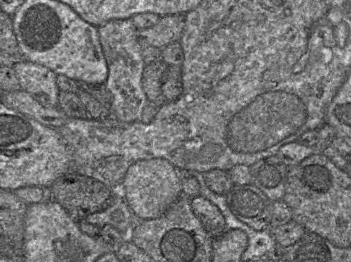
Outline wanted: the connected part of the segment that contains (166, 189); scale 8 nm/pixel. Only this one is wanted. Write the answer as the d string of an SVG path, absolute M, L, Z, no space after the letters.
M163 158L139 160L128 168L120 186L120 193L140 219L158 218L182 195L177 168Z

